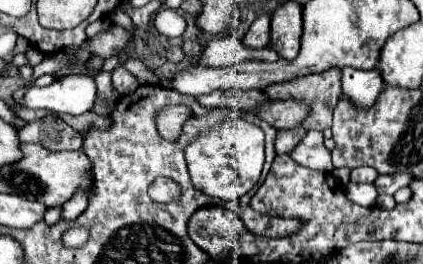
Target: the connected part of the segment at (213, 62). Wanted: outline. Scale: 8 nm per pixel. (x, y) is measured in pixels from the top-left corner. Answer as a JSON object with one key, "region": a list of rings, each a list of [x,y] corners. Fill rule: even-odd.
{"region":[[[222,35],[212,39],[206,45],[206,51],[200,57],[200,65],[208,65],[208,67],[228,67],[228,65],[238,65],[250,59],[258,59],[258,61],[278,61],[282,59],[274,49],[248,49],[242,45],[240,39],[230,37],[230,35]]]}

